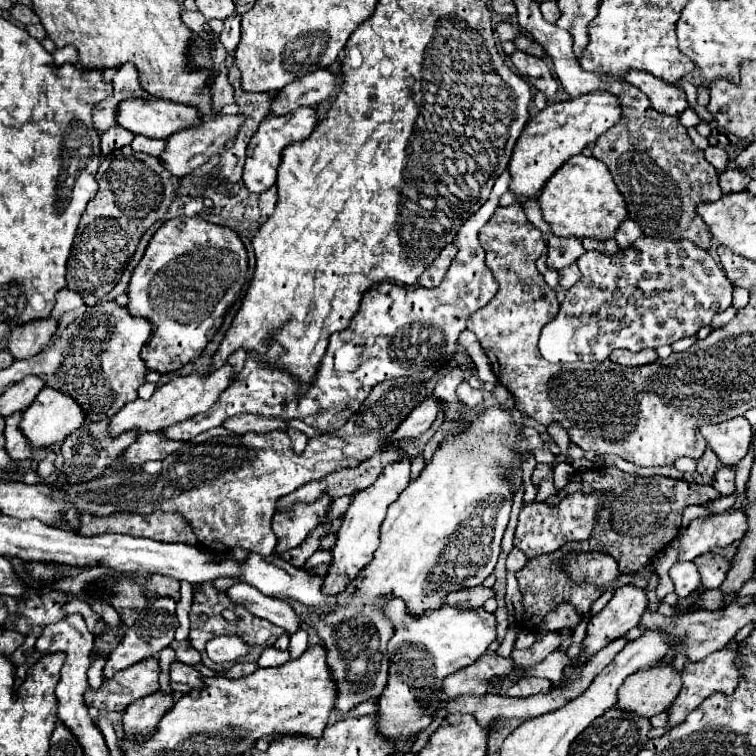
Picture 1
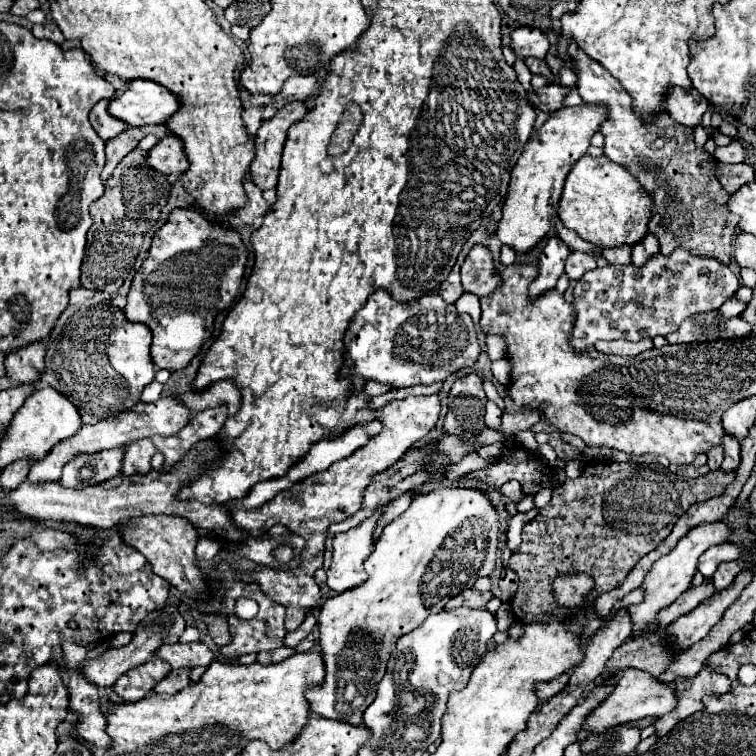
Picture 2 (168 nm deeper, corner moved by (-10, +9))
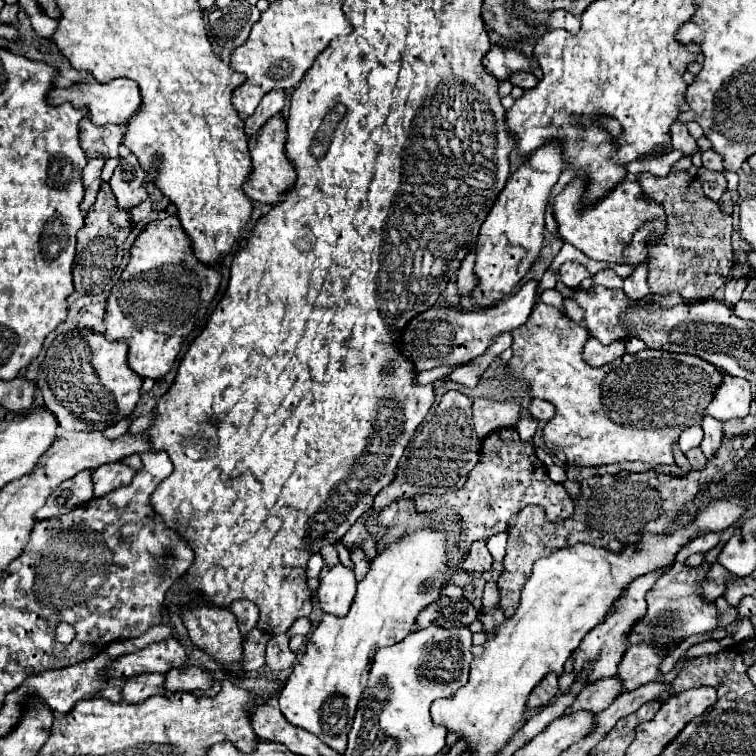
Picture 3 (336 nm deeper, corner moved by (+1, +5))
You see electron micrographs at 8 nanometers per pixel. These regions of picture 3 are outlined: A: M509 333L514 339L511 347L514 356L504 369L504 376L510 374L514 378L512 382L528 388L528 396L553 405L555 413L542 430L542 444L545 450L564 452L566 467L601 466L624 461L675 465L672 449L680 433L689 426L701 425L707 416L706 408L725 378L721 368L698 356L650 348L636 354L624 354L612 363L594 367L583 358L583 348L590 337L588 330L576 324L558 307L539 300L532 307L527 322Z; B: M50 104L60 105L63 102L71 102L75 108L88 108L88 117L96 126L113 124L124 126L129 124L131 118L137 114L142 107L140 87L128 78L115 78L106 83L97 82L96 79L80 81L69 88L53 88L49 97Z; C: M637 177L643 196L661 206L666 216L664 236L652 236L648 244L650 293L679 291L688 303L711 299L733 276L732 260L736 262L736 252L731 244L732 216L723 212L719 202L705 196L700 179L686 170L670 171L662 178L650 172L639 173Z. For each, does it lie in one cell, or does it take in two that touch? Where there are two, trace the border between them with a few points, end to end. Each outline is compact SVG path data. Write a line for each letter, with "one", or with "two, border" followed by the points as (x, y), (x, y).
A: one
B: one
C: one

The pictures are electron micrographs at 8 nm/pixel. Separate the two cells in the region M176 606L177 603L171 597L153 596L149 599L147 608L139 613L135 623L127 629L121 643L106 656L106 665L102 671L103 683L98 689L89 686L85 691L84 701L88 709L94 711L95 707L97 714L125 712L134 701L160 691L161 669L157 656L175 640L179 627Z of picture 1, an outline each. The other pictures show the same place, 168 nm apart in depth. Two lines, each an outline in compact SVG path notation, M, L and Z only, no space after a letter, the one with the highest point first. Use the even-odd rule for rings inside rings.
M151 597L147 608L139 613L135 623L127 629L121 643L111 651L110 655L106 656L106 665L102 671L102 678L113 677L116 671L127 669L148 657L157 657L161 650L170 647L172 641L175 640L175 633L179 627L176 606L177 603L171 597Z
M148 657L127 669L103 678L98 689L89 686L84 693L85 706L97 714L125 712L128 706L160 691L161 669L157 657Z

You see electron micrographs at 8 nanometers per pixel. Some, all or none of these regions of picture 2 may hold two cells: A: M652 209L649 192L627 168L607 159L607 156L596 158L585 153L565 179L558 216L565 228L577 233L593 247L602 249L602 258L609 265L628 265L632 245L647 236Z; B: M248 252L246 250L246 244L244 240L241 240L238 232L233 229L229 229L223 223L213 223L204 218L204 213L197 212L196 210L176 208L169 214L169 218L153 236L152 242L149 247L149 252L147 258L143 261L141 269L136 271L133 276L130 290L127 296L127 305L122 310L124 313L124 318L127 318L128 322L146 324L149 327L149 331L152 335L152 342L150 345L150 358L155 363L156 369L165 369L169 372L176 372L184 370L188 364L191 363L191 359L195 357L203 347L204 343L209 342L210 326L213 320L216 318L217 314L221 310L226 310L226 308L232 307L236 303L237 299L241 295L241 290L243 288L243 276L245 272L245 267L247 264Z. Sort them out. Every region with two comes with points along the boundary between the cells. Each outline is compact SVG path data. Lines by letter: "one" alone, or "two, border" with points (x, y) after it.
A: two, border (630, 248), (627, 245), (618, 245), (602, 249)
B: one

